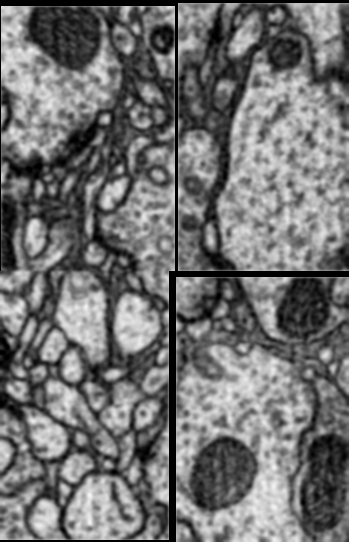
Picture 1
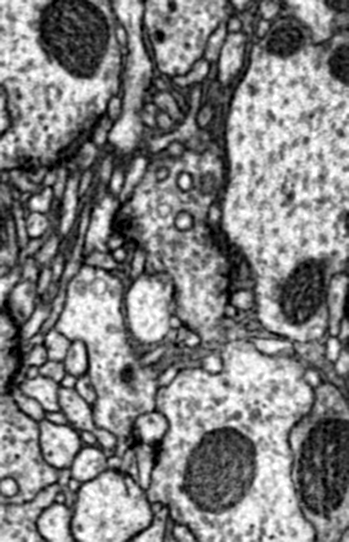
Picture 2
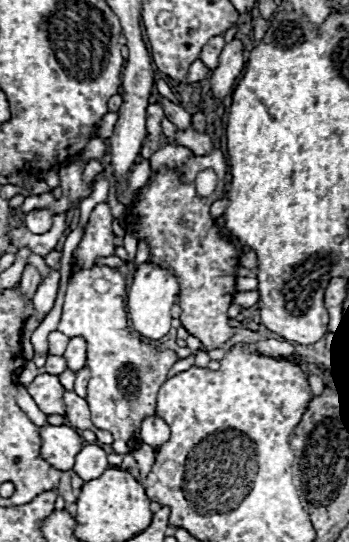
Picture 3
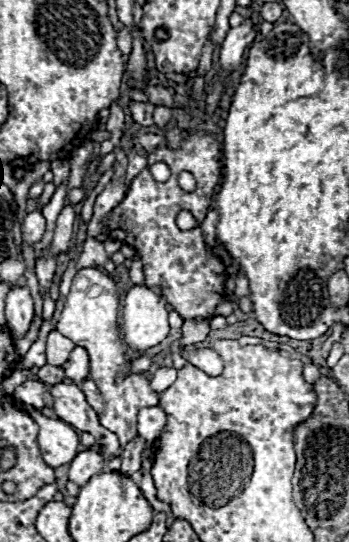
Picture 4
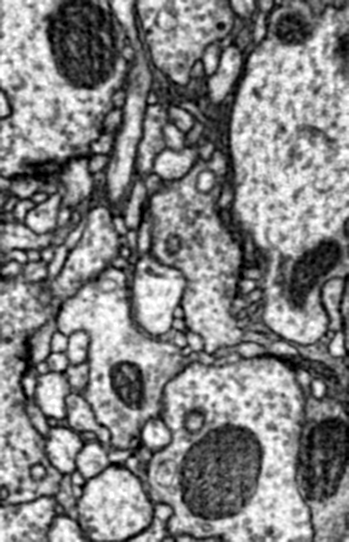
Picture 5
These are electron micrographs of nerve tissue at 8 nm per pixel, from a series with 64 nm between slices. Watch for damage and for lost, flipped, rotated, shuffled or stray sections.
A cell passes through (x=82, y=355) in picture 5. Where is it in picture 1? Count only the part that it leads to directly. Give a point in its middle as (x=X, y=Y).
(x=73, y=369)

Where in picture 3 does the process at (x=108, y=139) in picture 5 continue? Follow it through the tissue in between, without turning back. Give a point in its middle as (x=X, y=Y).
(x=97, y=148)

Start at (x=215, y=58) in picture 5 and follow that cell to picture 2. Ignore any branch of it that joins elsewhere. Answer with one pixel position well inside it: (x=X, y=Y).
(x=215, y=44)

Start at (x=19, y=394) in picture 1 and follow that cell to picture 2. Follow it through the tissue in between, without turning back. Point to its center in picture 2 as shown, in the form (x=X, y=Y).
(x=46, y=392)

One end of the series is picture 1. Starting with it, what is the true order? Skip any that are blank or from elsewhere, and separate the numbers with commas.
1, 4, 2, 3, 5

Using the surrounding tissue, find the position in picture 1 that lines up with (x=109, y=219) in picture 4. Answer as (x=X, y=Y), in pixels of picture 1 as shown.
(x=109, y=224)

